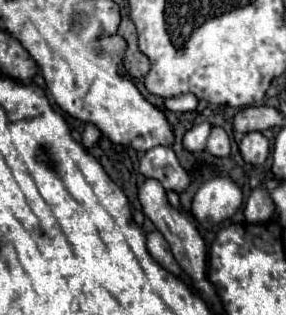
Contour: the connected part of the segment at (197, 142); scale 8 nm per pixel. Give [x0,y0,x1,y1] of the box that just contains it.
[183,122,211,154]

